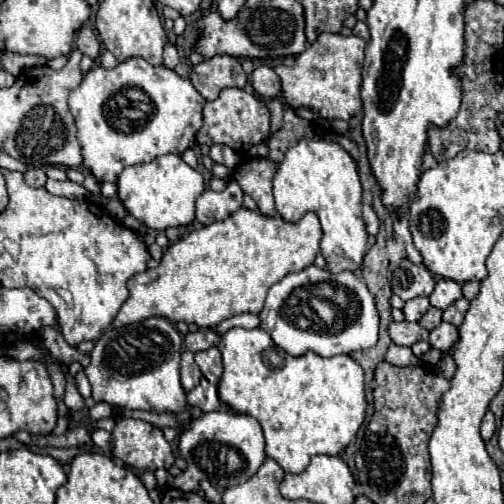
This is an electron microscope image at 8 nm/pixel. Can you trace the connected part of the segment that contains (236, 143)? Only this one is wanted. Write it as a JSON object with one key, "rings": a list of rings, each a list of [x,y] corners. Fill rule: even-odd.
{"rings":[[[222,89],[216,101],[204,105],[204,125],[196,135],[196,141],[202,145],[230,145],[232,149],[246,153],[252,145],[262,143],[270,135],[270,111],[264,99],[256,99],[254,95],[246,93],[244,89]]]}

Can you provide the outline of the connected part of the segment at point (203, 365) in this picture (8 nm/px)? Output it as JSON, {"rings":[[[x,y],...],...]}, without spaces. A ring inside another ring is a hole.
{"rings":[[[210,347],[210,349],[206,349],[206,351],[198,351],[198,353],[194,355],[194,359],[196,359],[196,363],[198,363],[202,375],[204,375],[212,385],[216,385],[216,383],[220,381],[220,377],[222,377],[222,357],[220,357],[218,347]]]}

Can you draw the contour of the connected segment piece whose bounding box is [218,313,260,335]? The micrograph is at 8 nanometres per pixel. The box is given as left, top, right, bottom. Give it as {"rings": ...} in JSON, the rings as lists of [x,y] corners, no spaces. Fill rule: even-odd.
{"rings":[[[242,313],[242,315],[236,315],[236,317],[224,319],[224,321],[218,325],[218,335],[226,333],[226,331],[232,329],[232,327],[244,327],[244,329],[260,327],[260,317],[258,317],[258,315],[252,315],[252,313]]]}

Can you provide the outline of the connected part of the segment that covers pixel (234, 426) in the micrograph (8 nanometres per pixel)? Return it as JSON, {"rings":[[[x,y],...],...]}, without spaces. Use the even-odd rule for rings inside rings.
{"rings":[[[228,409],[202,413],[202,417],[192,419],[190,429],[182,431],[178,439],[178,449],[186,459],[188,467],[182,473],[182,477],[178,477],[176,487],[182,491],[198,491],[200,481],[204,479],[208,479],[212,485],[222,489],[244,483],[264,463],[266,459],[264,445],[266,443],[264,443],[262,427],[254,417]]]}

